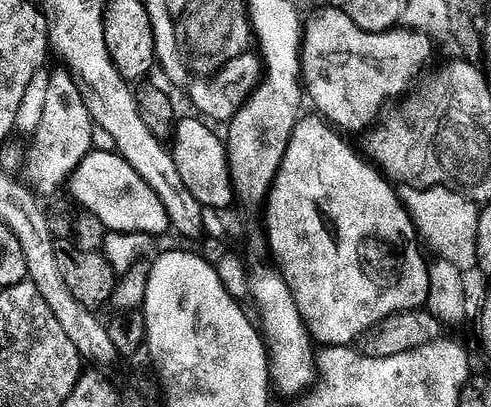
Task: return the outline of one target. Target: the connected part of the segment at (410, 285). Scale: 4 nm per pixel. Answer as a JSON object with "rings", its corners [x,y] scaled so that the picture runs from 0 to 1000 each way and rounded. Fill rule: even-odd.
{"rings":[[[615,292],[609,314],[615,327],[621,322],[621,334],[633,351],[654,351],[654,373],[621,393],[621,373],[605,349],[591,351],[572,415],[548,467],[544,491],[560,496],[544,496],[536,560],[546,577],[546,617],[601,732],[631,828],[654,850],[711,850],[733,838],[745,816],[766,806],[788,781],[864,759],[874,744],[874,661],[870,641],[857,631],[853,585],[715,585],[715,541],[703,536],[727,541],[727,531],[813,531],[827,504],[809,484],[811,464],[749,391],[733,393],[684,334],[688,327],[660,292],[644,292]],[[756,658],[841,663],[833,678],[792,678],[800,683],[800,717],[784,717],[784,693],[776,683],[772,717],[772,693],[756,688]]]}

